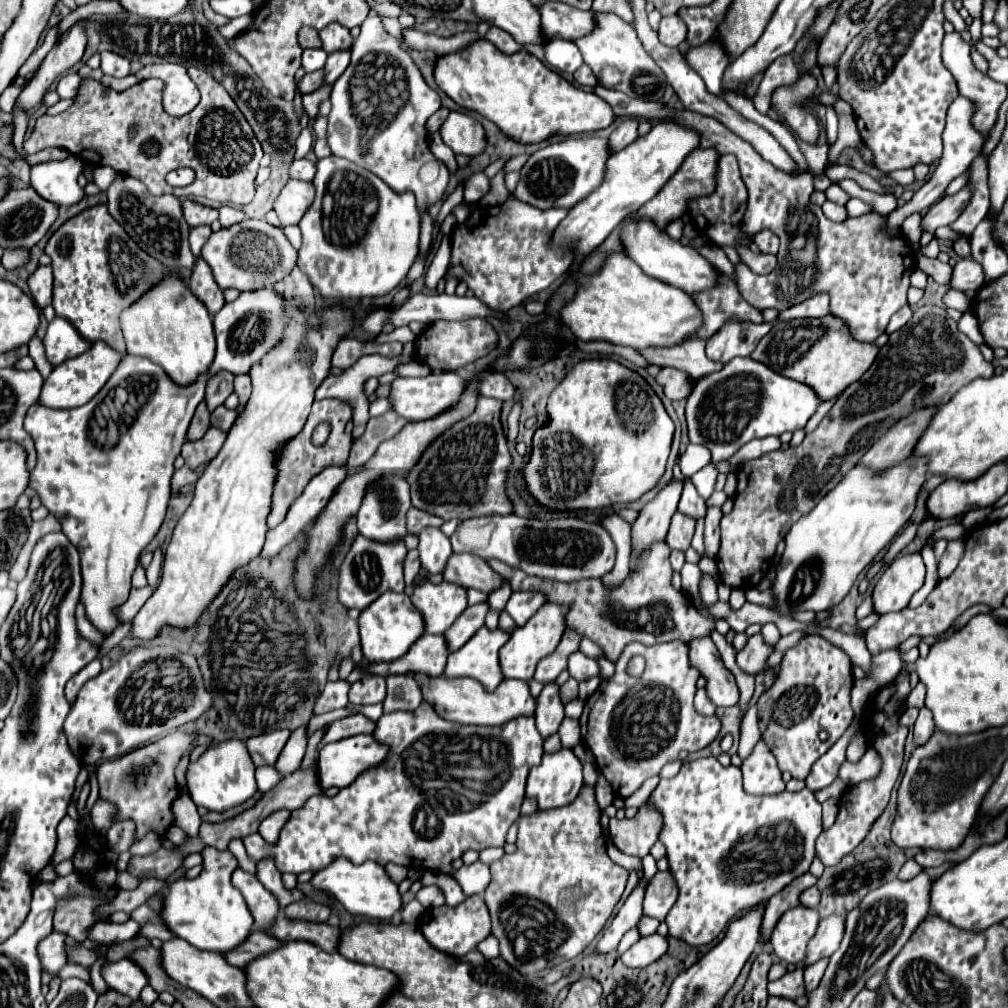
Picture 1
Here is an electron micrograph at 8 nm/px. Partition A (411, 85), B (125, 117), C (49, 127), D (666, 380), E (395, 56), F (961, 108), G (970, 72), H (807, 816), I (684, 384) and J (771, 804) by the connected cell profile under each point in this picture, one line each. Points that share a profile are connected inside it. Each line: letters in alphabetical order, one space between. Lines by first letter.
A E
B C
D I
F
G
H J

